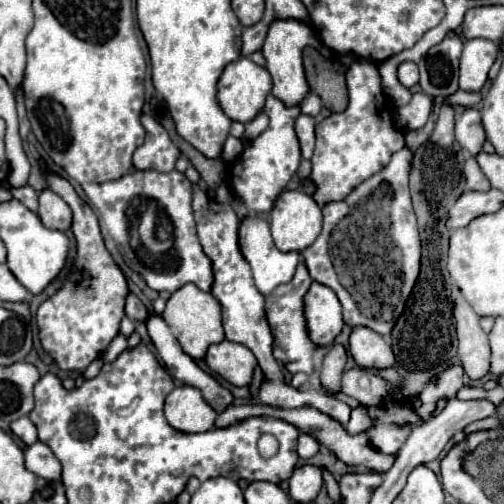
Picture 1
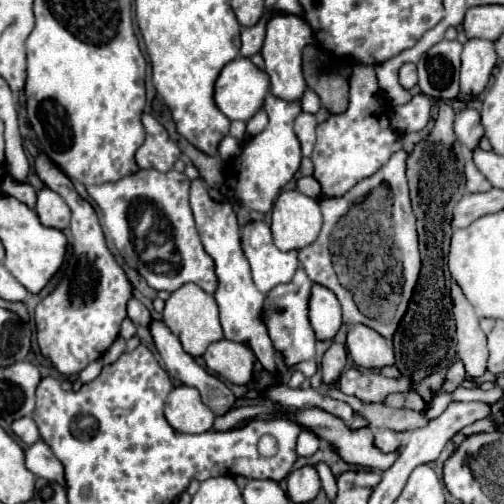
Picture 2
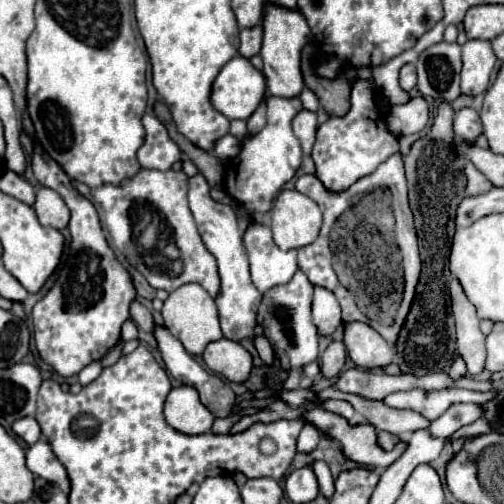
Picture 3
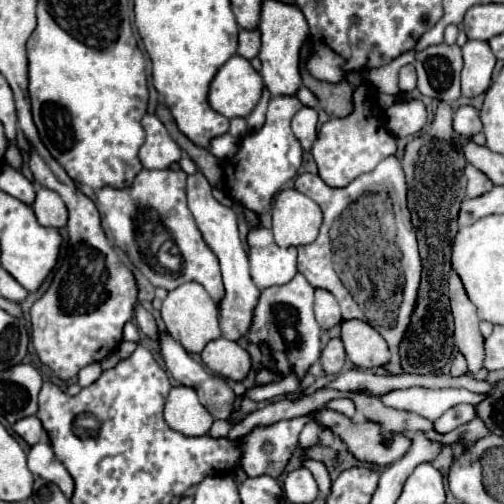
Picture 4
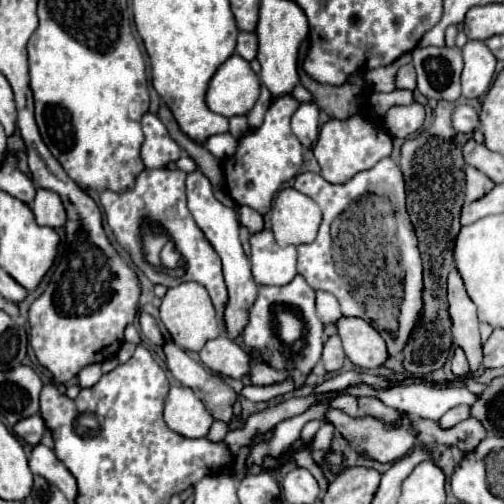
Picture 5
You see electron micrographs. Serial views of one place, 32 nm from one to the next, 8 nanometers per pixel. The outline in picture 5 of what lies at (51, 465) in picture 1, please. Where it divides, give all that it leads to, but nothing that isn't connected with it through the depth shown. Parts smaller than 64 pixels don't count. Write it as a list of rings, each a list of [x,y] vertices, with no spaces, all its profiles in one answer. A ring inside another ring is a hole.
[[[36,444],[32,448],[30,458],[28,458],[28,466],[34,474],[56,484],[64,492],[64,496],[68,496],[68,500],[74,502],[74,498],[76,498],[76,478],[68,472],[68,468],[64,468],[64,464],[60,464],[56,454],[48,446]]]

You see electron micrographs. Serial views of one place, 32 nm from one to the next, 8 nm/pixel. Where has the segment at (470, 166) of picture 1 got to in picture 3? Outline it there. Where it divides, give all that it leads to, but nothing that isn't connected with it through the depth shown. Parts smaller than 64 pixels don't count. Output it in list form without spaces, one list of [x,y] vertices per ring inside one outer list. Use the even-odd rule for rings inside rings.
[[[466,162],[466,178],[468,178],[468,186],[466,186],[466,194],[468,196],[474,196],[474,194],[480,194],[480,192],[488,192],[492,188],[490,180],[480,172],[476,170],[476,166],[472,162]]]

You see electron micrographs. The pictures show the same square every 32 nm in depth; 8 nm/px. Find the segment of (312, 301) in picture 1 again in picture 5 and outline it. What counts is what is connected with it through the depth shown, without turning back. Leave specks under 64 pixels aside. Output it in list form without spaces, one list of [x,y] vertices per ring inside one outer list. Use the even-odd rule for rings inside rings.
[[[324,290],[316,292],[316,312],[318,312],[324,326],[336,324],[342,318],[338,300],[330,292],[324,292]]]

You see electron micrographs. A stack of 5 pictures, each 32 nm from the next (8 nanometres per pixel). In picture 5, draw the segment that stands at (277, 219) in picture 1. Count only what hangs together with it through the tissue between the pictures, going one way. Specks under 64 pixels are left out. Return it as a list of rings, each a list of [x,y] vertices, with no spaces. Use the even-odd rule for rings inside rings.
[[[284,188],[278,192],[272,204],[270,222],[274,238],[280,246],[300,246],[316,238],[322,222],[322,212],[320,206],[306,194],[294,188]]]

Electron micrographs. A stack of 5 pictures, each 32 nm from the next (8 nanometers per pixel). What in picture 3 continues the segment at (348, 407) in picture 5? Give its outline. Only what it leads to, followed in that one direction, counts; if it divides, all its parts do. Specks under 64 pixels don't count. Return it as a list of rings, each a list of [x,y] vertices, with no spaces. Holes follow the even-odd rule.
[[[324,400],[324,402],[320,402],[320,406],[322,406],[324,410],[328,410],[328,412],[334,412],[334,414],[346,418],[350,424],[356,422],[356,412],[354,412],[354,408],[352,408],[348,402],[344,402],[344,400]]]

